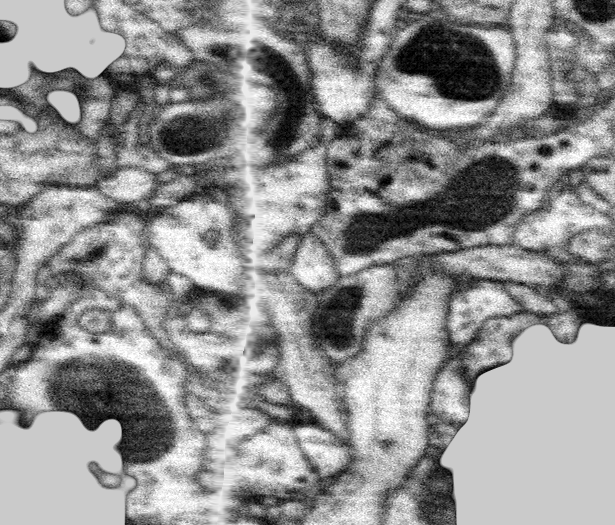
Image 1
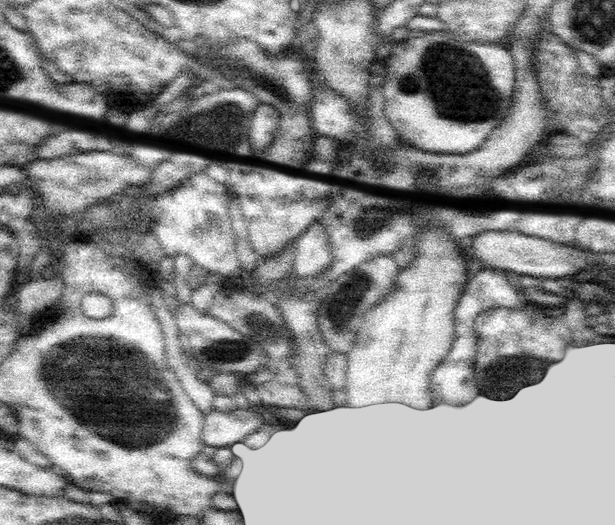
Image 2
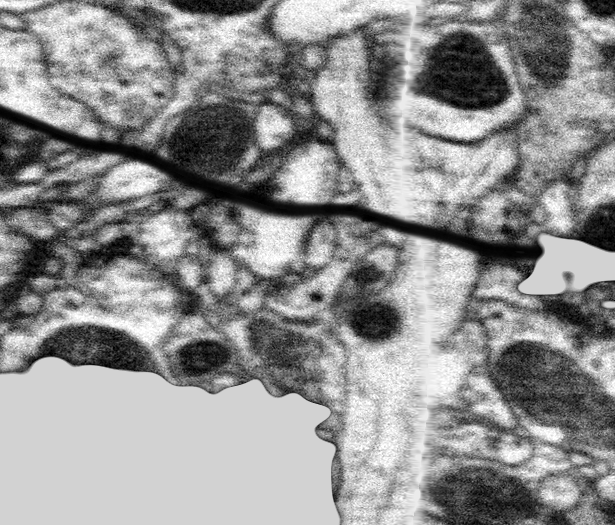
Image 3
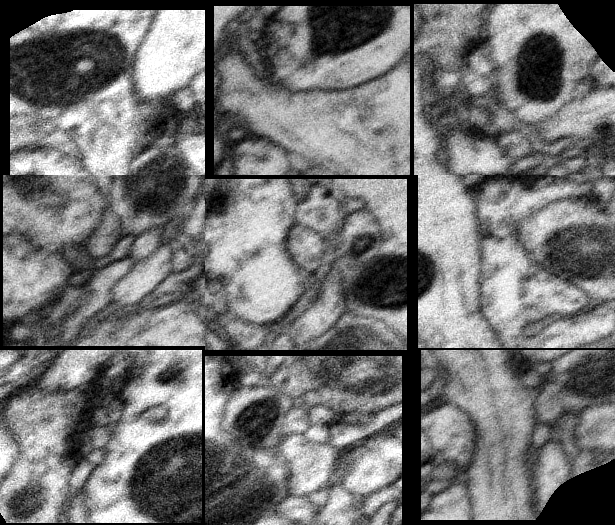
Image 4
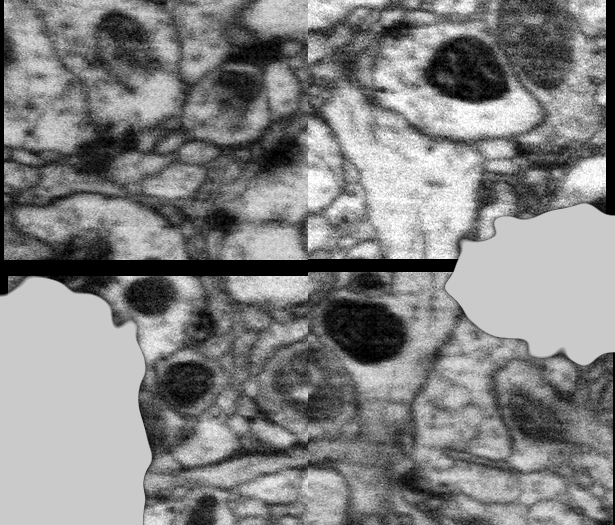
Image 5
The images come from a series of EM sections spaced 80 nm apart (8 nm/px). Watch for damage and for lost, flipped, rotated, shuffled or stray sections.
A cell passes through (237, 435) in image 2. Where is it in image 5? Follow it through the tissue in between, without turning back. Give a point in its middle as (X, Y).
(212, 441)

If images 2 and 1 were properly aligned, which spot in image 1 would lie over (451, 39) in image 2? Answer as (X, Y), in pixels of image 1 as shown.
(453, 19)

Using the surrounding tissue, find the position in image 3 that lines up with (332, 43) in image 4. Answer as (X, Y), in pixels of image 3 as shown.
(444, 88)

